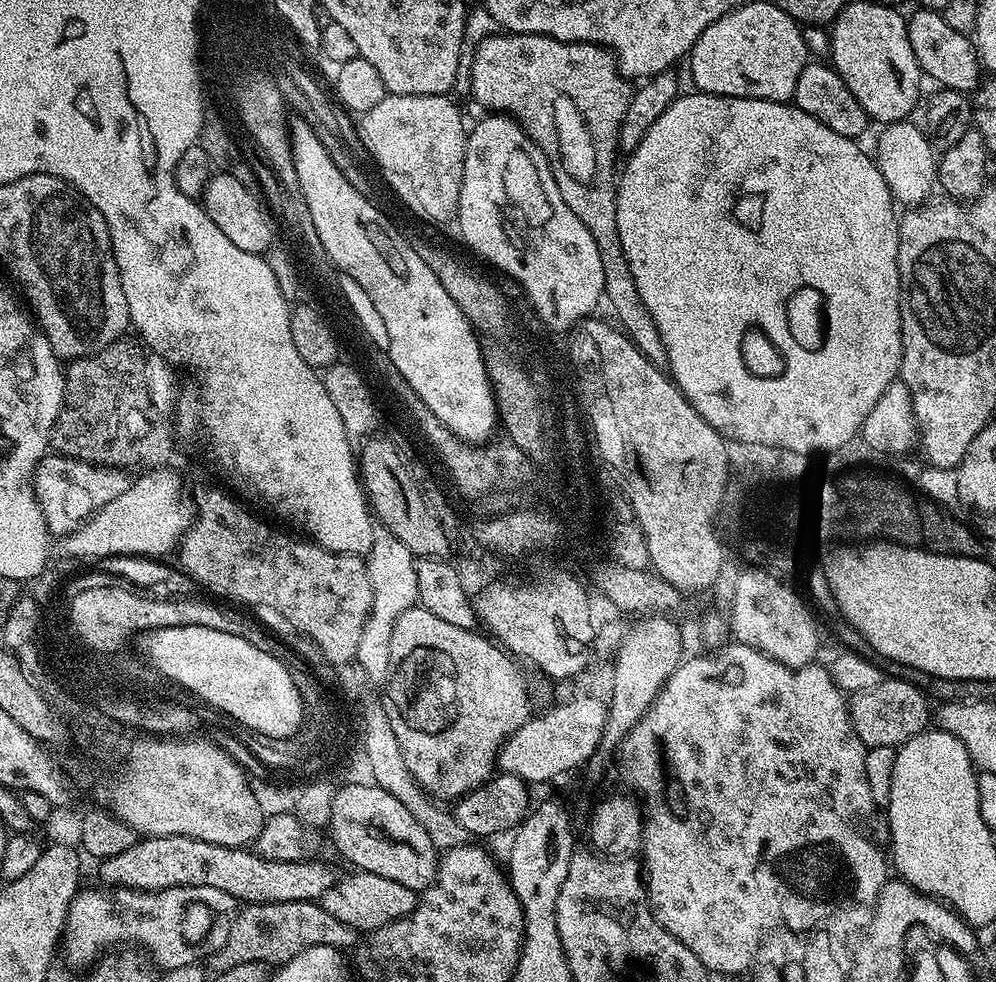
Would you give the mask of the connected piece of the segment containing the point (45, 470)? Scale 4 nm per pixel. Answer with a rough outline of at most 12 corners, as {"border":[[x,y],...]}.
{"border":[[46,454],[32,489],[53,537],[77,532],[133,477]]}

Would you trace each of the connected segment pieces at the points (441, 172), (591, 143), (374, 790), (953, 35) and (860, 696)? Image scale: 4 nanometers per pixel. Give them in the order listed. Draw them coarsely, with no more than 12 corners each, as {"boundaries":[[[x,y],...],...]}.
{"boundaries":[[[385,94],[360,144],[421,221],[457,215],[469,129],[451,95]],[[488,36],[472,96],[524,127],[602,254],[623,331],[664,339],[618,230],[633,85],[601,44]],[[344,782],[327,831],[353,869],[421,893],[438,851],[386,789]],[[939,11],[906,23],[917,69],[941,89],[977,87],[973,41]],[[884,678],[849,699],[867,748],[894,748],[929,727],[925,693]]]}

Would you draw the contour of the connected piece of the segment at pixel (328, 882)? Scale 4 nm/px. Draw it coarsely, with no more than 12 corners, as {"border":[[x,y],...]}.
{"border":[[146,836],[99,865],[105,885],[214,886],[244,904],[319,902],[320,858]]}

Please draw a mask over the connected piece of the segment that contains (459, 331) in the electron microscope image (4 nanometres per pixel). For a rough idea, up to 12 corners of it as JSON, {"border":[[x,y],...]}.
{"border":[[312,126],[293,168],[322,246],[449,426],[491,441],[478,336]]}

